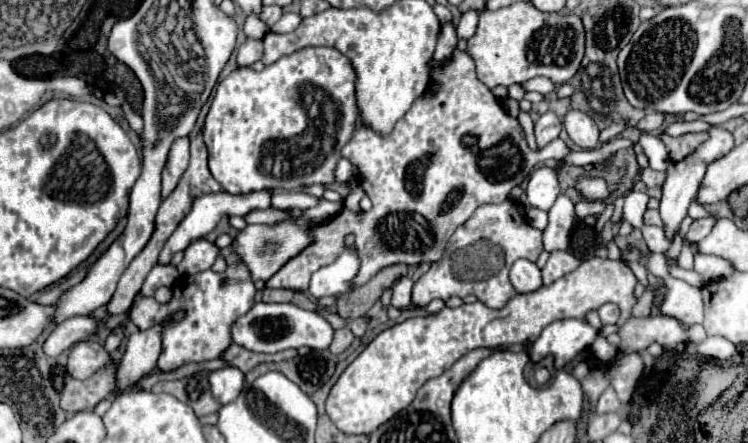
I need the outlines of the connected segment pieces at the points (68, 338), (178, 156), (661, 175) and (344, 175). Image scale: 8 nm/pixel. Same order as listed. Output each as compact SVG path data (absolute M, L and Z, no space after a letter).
M70 317L66 321L62 321L52 335L46 339L44 343L44 353L50 357L60 355L62 351L70 349L74 343L90 339L94 333L98 333L100 323L104 323L106 319L94 319L94 317Z
M178 137L170 147L168 161L162 171L162 199L166 199L178 185L178 179L188 167L188 157L190 157L190 139Z
M650 167L642 171L642 183L646 187L660 187L662 181L666 181L666 173L664 171L654 171Z
M344 157L338 161L338 165L336 165L336 169L334 169L334 181L336 183L346 183L346 181L350 181L350 177L358 177L358 169L350 163L350 161L346 161Z

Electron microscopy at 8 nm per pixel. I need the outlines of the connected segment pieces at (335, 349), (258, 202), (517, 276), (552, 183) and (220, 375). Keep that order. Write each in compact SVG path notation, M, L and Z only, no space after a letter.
M338 329L336 333L334 333L334 341L332 341L332 345L330 345L330 351L334 353L334 355L338 355L338 353L342 353L342 351L346 351L350 345L352 345L352 341L354 341L354 335L352 335L352 331L350 329Z
M262 189L262 191L254 191L254 193L246 193L246 195L230 195L230 193L224 193L224 191L218 191L218 193L206 193L206 195L200 195L194 199L192 203L192 209L190 213L180 221L180 225L176 227L176 231L170 235L170 239L166 241L162 253L160 253L160 263L168 265L172 255L178 253L178 251L184 251L192 241L196 239L202 239L206 237L222 217L226 215L246 215L248 211L252 209L268 209L271 207L271 195L270 189Z
M526 259L514 261L510 269L510 281L518 293L530 293L542 287L540 269L536 267L536 263L526 261Z
M554 167L536 169L526 183L528 203L536 209L542 209L542 211L548 211L554 205L558 193L560 193L560 187L556 181Z
M222 367L210 373L210 389L220 405L228 405L244 387L244 373L236 367Z

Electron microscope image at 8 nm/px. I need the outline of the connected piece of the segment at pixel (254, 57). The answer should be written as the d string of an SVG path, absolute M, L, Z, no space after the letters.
M246 39L238 49L238 65L248 67L260 59L262 59L262 41L260 39Z

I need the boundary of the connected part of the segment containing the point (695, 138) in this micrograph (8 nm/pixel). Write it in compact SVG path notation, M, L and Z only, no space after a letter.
M660 133L666 151L670 155L672 161L682 161L684 157L688 157L700 143L704 143L708 139L708 133L686 133L680 137L668 137L664 133Z

